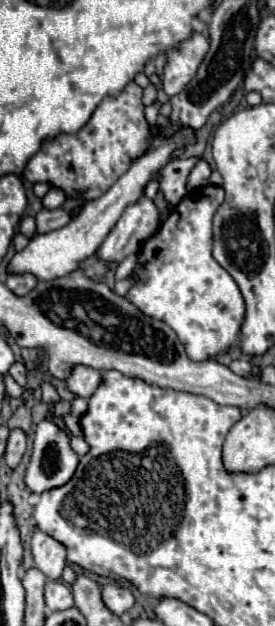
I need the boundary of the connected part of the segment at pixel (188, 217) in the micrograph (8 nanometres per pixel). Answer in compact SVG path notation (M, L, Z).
M218 185L190 191L172 209L158 233L144 243L136 267L140 281L126 293L126 299L144 315L170 325L194 361L220 355L234 345L244 319L244 299L236 281L212 257L212 219L222 203L224 189Z

